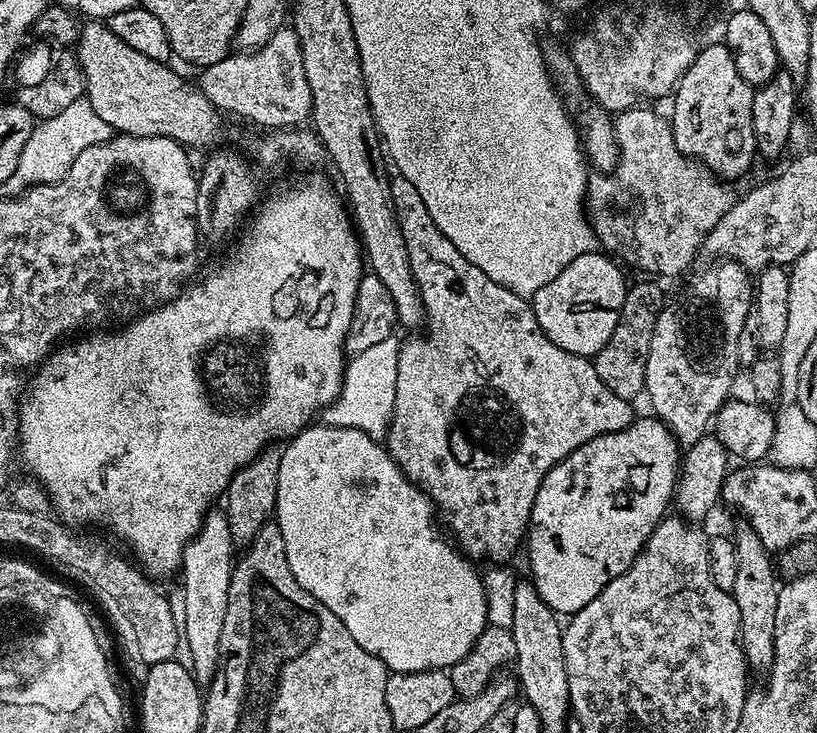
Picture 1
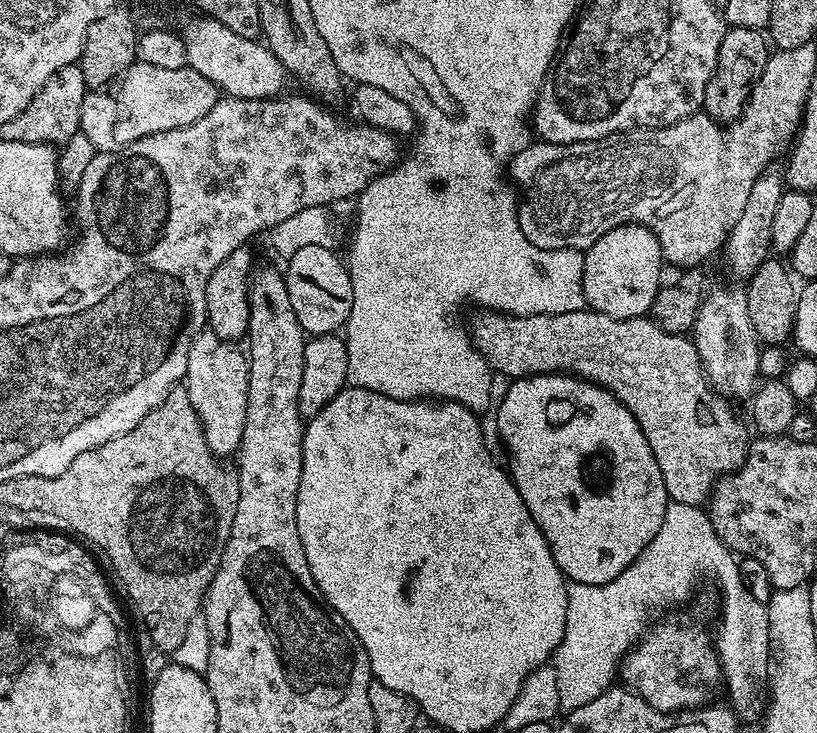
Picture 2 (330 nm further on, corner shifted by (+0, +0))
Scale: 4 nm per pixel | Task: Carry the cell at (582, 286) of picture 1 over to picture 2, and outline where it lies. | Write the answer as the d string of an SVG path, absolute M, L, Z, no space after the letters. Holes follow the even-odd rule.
M623 224L598 238L594 246L584 252L584 303L593 312L601 312L610 318L634 318L651 313L654 298L662 287L660 275L666 269L666 261L660 243L649 228L641 224Z

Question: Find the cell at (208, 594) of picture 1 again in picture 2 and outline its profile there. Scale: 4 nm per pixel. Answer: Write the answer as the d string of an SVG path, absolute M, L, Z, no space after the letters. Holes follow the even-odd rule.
M210 330L199 332L190 346L190 358L188 359L188 374L186 387L190 394L190 402L200 419L200 425L206 438L206 446L215 456L228 458L240 447L242 438L242 426L246 422L246 390L248 389L248 357L243 351L236 349L235 343L218 338Z

